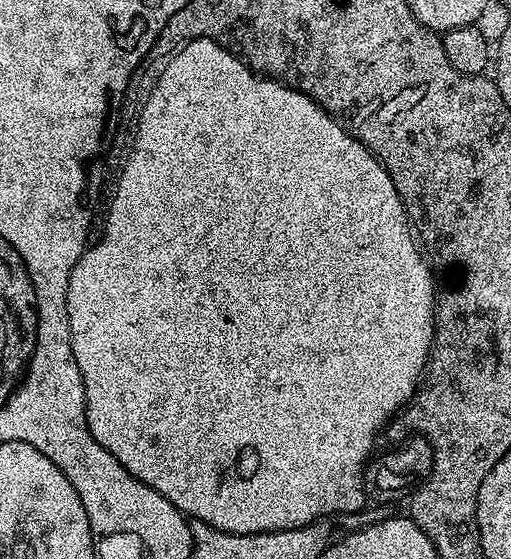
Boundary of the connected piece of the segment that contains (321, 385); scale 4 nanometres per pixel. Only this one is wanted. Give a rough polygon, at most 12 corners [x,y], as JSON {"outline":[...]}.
{"outline":[[216,40],[69,274],[93,438],[191,520],[364,507],[437,280]]}

